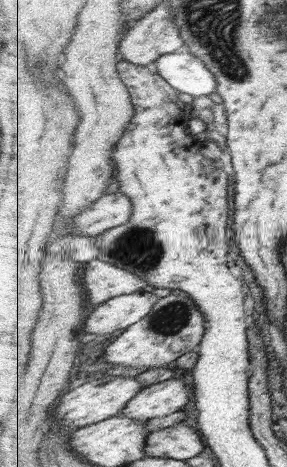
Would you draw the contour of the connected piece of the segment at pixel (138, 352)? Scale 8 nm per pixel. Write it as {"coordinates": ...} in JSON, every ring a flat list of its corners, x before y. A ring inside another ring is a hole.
{"coordinates":[[172,292,161,298,151,312,140,321,126,328,105,348,105,366,130,366,150,370,166,367,184,354,199,348,206,333,206,317,195,305,195,300,185,292]]}

